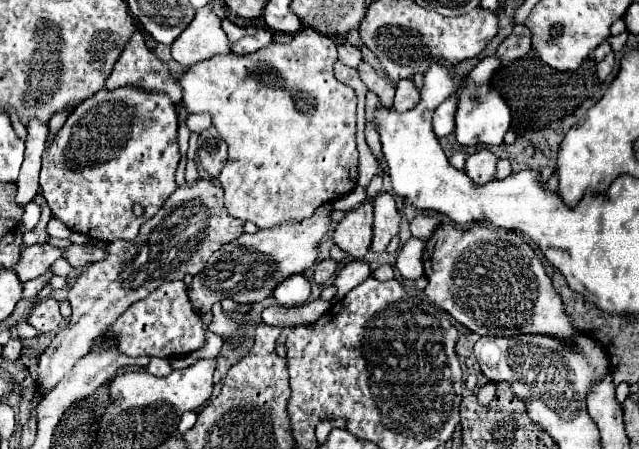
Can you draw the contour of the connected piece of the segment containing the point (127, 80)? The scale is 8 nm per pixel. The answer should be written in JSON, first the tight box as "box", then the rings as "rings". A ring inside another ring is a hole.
{"box":[105,31,183,103],"rings":[[[139,31],[131,35],[129,43],[125,45],[121,57],[113,67],[113,73],[105,83],[107,89],[117,89],[125,85],[167,93],[173,103],[179,103],[183,95],[183,89],[179,89],[179,81],[175,81],[171,69],[145,47],[145,39]]]}

